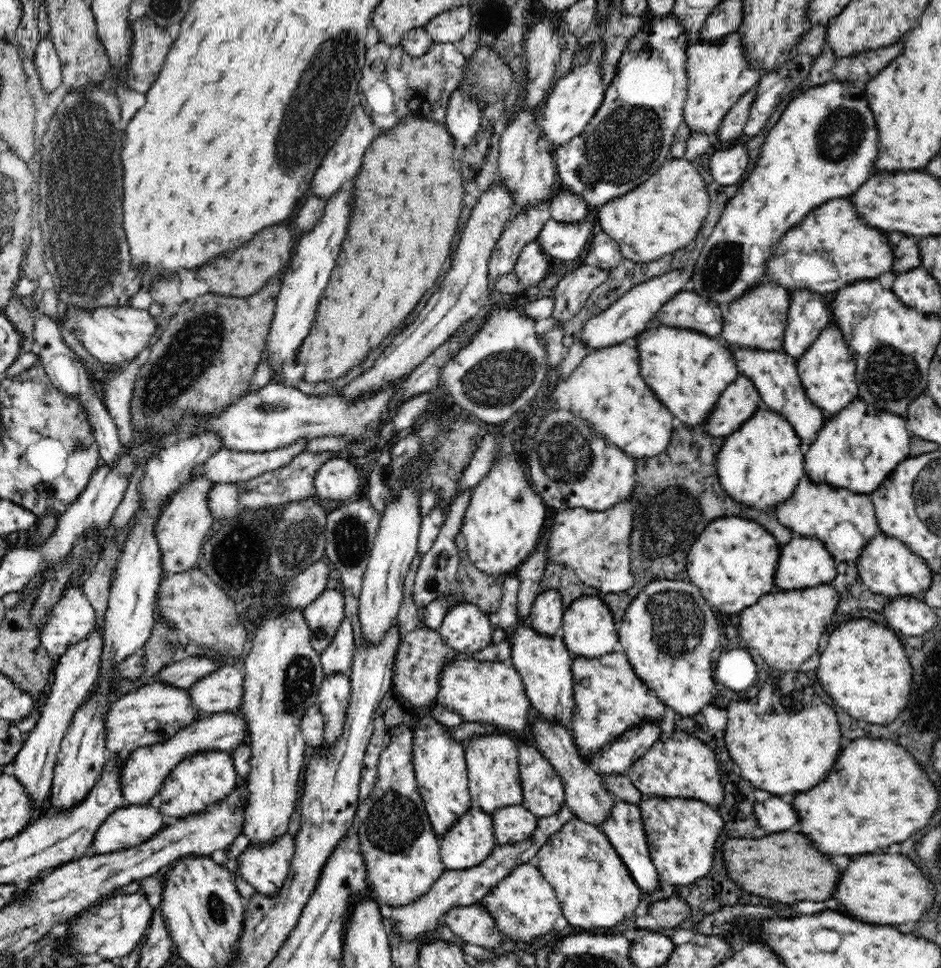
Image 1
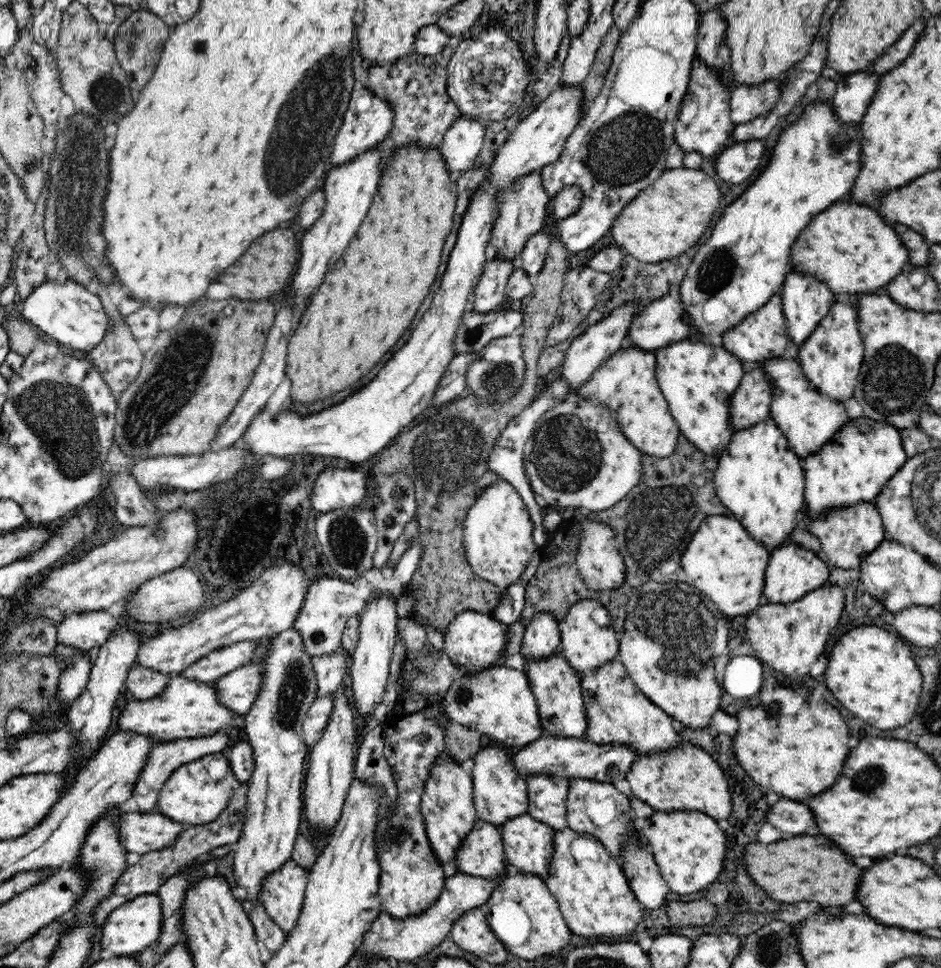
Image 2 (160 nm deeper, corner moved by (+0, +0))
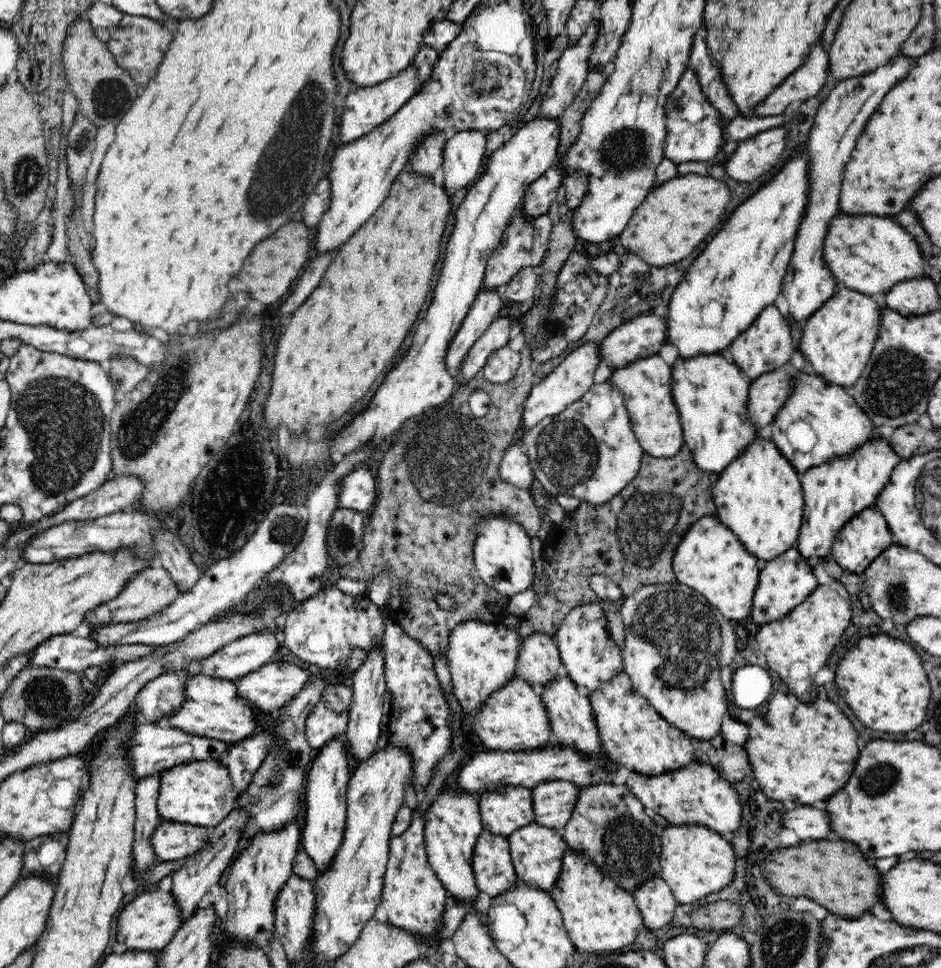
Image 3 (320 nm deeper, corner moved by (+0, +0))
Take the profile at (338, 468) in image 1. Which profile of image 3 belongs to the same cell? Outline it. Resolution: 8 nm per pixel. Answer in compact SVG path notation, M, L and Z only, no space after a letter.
M359 467L342 478L338 490L338 507L346 507L363 514L376 503L376 478L365 468Z

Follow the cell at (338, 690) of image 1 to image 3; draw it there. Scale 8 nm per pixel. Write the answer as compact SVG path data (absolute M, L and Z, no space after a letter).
M339 738L330 740L328 744L315 751L312 766L307 773L301 846L314 861L318 874L324 874L328 870L344 838L347 814L346 794L350 780L347 748L344 740Z

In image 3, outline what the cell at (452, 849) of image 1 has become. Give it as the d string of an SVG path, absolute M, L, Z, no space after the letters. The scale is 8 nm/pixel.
M482 830L472 854L474 881L491 897L512 890L520 882L512 864L510 843L503 836Z

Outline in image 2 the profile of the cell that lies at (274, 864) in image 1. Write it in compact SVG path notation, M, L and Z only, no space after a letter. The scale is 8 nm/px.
M290 858L262 882L260 900L266 913L286 935L294 930L301 916L307 873Z

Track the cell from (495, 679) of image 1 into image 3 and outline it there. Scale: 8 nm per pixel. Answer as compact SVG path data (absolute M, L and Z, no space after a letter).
M515 676L504 688L499 688L480 710L470 718L486 748L492 751L530 752L550 743L552 729L540 693L523 678Z

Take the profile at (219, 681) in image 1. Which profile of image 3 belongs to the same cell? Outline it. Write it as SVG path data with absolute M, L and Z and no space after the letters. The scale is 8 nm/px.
M290 662L269 663L267 666L234 679L238 695L259 712L278 712L286 707L306 686L312 674Z

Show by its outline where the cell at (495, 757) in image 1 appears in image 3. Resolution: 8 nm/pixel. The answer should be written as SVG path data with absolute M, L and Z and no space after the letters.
M504 786L504 788L490 788L477 795L483 830L507 838L522 826L535 822L532 793L530 788Z

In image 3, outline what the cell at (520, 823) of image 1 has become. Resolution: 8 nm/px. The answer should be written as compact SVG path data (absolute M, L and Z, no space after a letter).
M534 822L528 826L516 828L507 839L510 843L512 864L519 882L549 893L552 892L556 886L556 880L560 876L562 858L568 847L562 833Z

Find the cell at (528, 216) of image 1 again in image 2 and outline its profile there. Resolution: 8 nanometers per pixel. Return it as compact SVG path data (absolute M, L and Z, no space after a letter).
M495 257L484 264L484 270L470 302L472 311L484 314L509 305L505 292L506 284L517 265L518 263L512 260L498 260Z

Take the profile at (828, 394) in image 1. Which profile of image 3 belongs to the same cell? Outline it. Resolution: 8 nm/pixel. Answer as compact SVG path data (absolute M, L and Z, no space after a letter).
M839 284L834 293L801 326L799 349L808 368L817 372L826 383L852 387L870 360L874 342L880 332L880 316L884 308L875 296L856 292Z

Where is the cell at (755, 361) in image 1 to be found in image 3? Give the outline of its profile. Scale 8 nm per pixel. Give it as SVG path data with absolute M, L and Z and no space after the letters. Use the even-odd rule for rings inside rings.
M801 371L792 373L792 381L794 384L792 384L790 396L786 398L784 406L778 410L776 418L771 422L771 440L799 474L806 472L812 466L820 466L828 460L848 456L856 452L862 444L866 444L868 440L879 435L880 430L874 426L872 419L862 411L853 396L846 394L844 387L828 384L820 376L812 377ZM800 420L810 424L817 438L817 443L812 446L810 452L800 452L786 438L788 428Z

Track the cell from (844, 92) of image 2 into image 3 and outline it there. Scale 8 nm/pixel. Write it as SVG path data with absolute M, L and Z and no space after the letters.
M896 56L890 64L882 66L860 78L841 79L832 88L817 110L814 124L807 140L808 161L810 161L809 197L806 203L806 214L802 218L796 235L794 252L792 253L786 276L783 278L783 290L789 314L798 322L807 320L820 306L822 306L834 293L838 283L832 271L824 261L824 238L828 232L828 224L839 211L839 196L843 171L850 161L850 154L856 146L858 136L866 126L866 122L876 108L880 106L894 84L904 80L908 72L914 68L914 58Z

